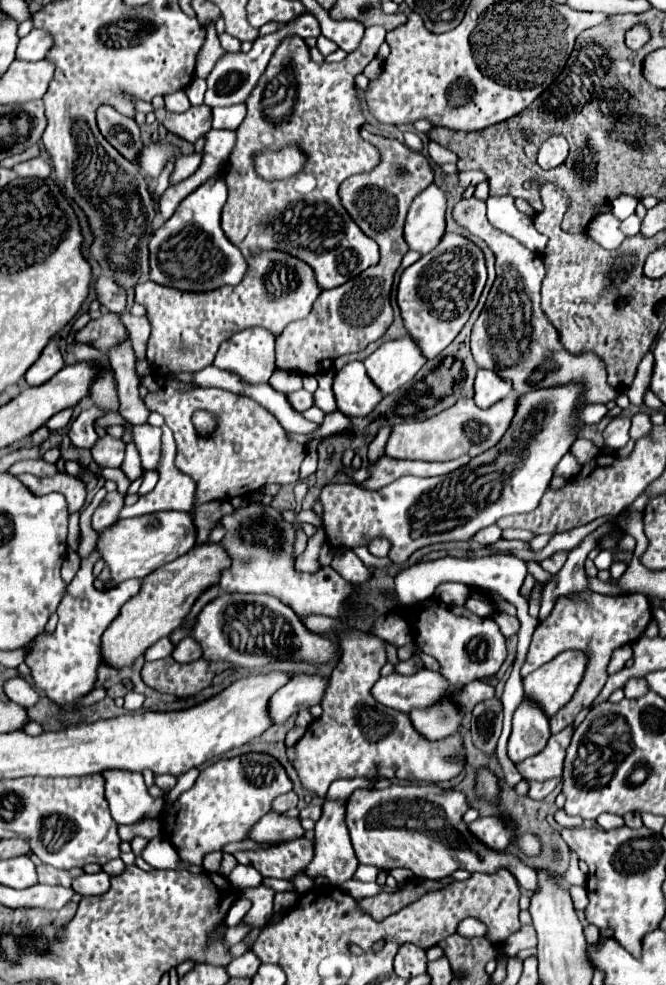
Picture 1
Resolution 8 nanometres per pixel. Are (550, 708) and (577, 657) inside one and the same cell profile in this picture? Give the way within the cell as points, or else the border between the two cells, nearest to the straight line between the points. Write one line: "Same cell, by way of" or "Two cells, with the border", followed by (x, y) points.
Same cell, by way of (557, 680)

